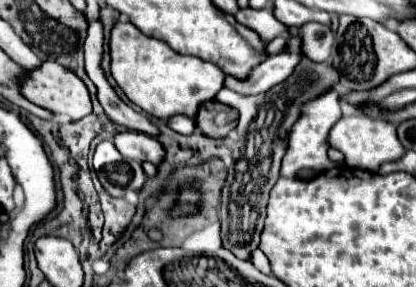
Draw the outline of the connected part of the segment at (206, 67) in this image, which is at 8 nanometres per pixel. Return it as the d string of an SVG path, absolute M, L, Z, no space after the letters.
M119 20L111 30L109 40L111 74L117 86L125 92L129 102L155 118L171 118L173 114L185 114L195 118L199 106L213 100L223 88L225 72L213 62L197 56L185 56L175 52L167 42L143 34L129 20Z

